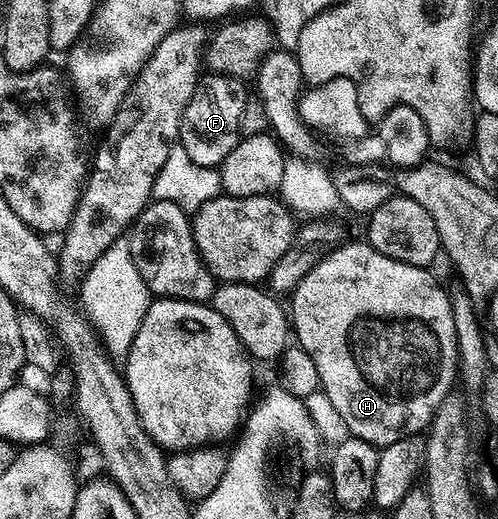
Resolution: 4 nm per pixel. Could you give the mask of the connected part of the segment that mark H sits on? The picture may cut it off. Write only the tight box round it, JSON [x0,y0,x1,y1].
[290,240,459,448]

